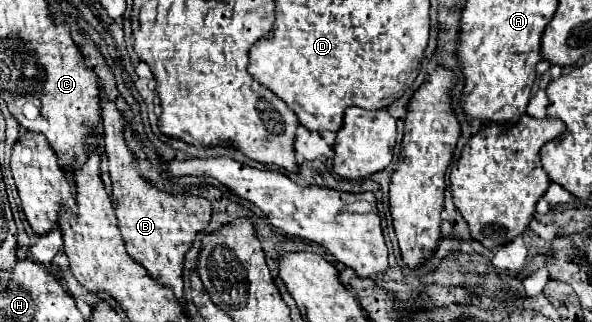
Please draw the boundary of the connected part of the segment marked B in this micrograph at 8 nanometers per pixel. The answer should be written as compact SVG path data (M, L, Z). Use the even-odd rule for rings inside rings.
M101 90L101 118L103 118L103 146L107 152L107 166L109 166L109 176L113 182L113 204L115 204L115 214L119 220L119 230L125 240L127 252L147 268L149 274L153 274L159 282L167 284L173 288L175 296L179 298L181 304L183 300L183 258L185 252L191 248L195 234L205 230L209 220L211 220L211 204L203 196L173 196L157 186L153 186L147 178L139 174L139 162L133 156L131 148L127 146L125 140L125 118L123 112L117 110L115 102L109 100Z

